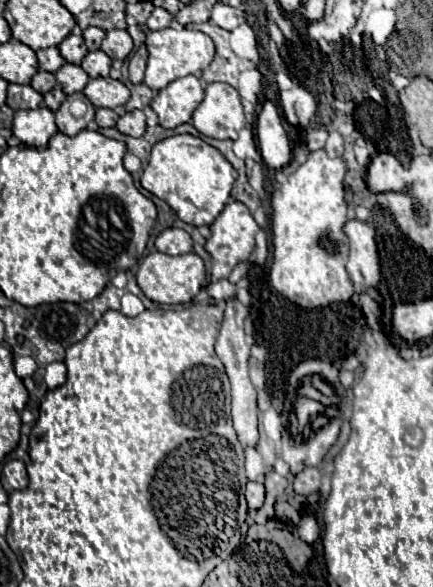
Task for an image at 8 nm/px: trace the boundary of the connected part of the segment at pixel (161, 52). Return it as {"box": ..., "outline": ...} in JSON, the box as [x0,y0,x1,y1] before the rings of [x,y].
{"box":[145,28,215,90],"outline":[[[163,28],[157,32],[147,34],[147,50],[149,50],[149,60],[147,60],[147,70],[145,70],[145,84],[149,88],[161,90],[169,82],[189,76],[189,74],[201,74],[209,62],[215,56],[215,44],[213,40],[199,32],[199,30],[187,30],[187,28]]]}

